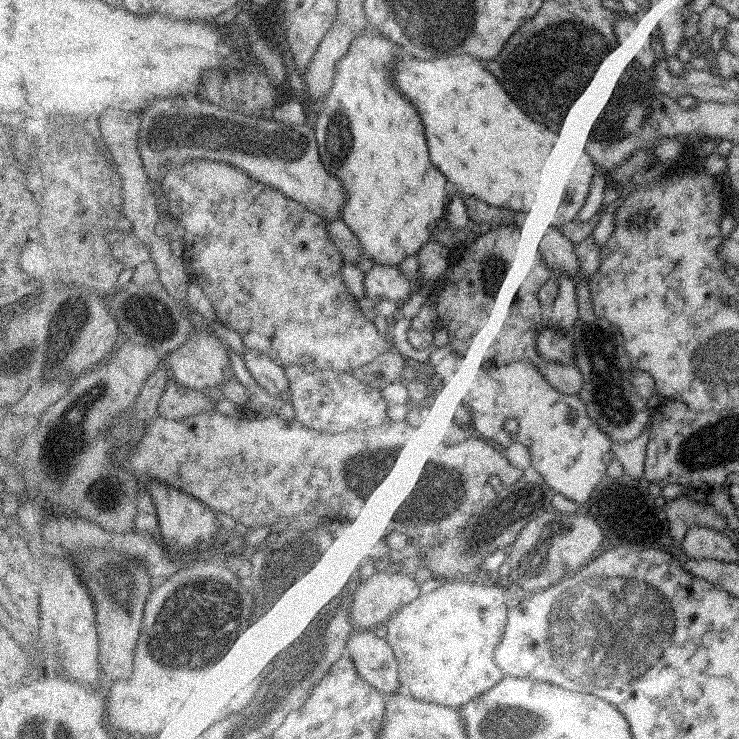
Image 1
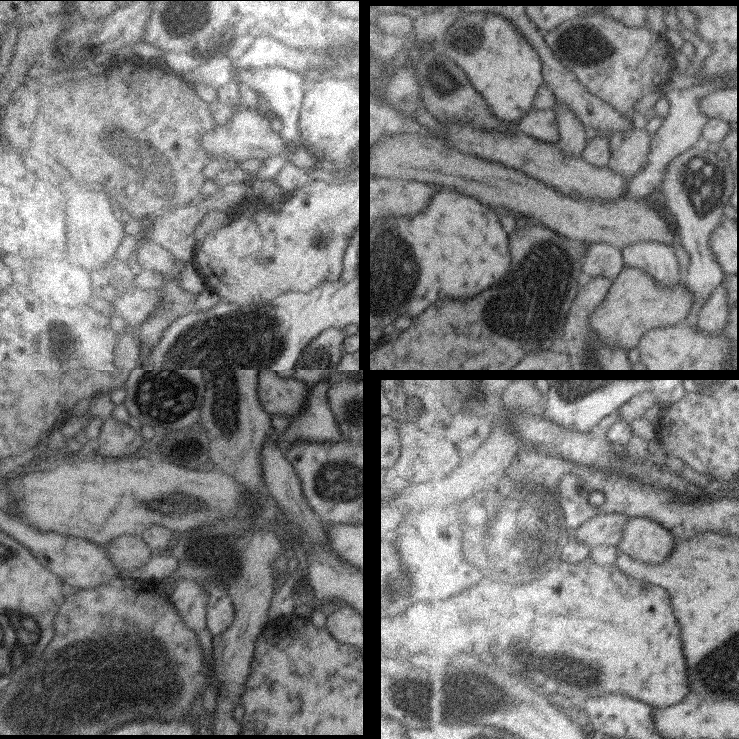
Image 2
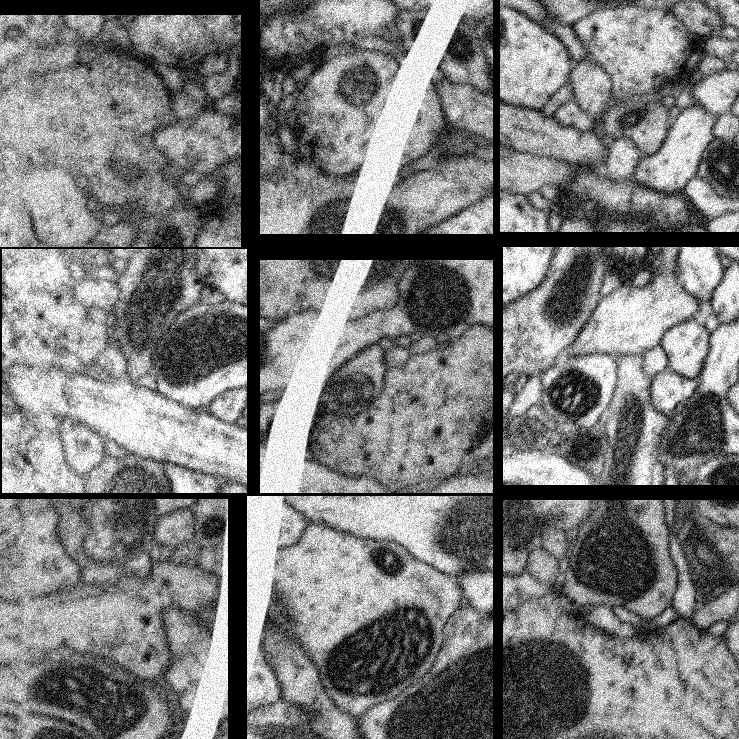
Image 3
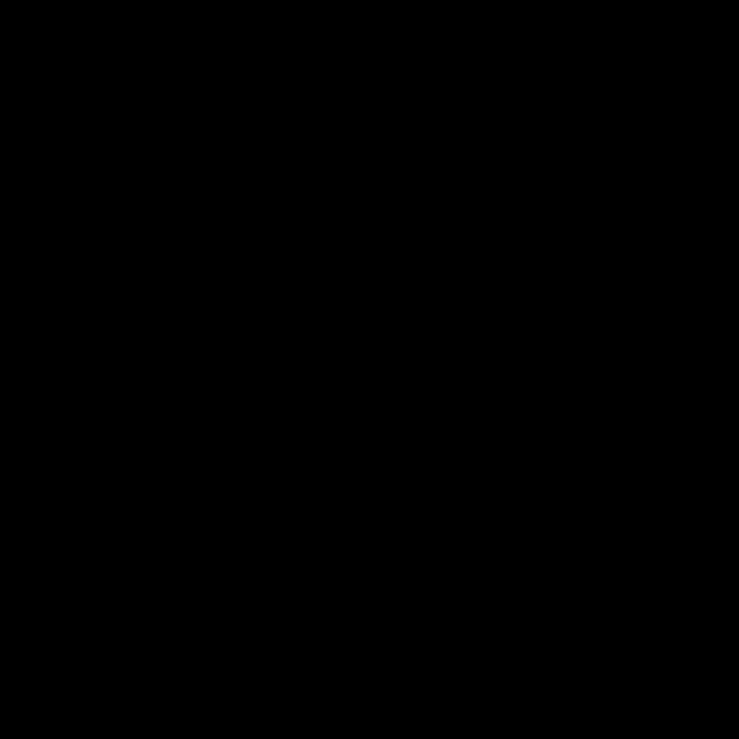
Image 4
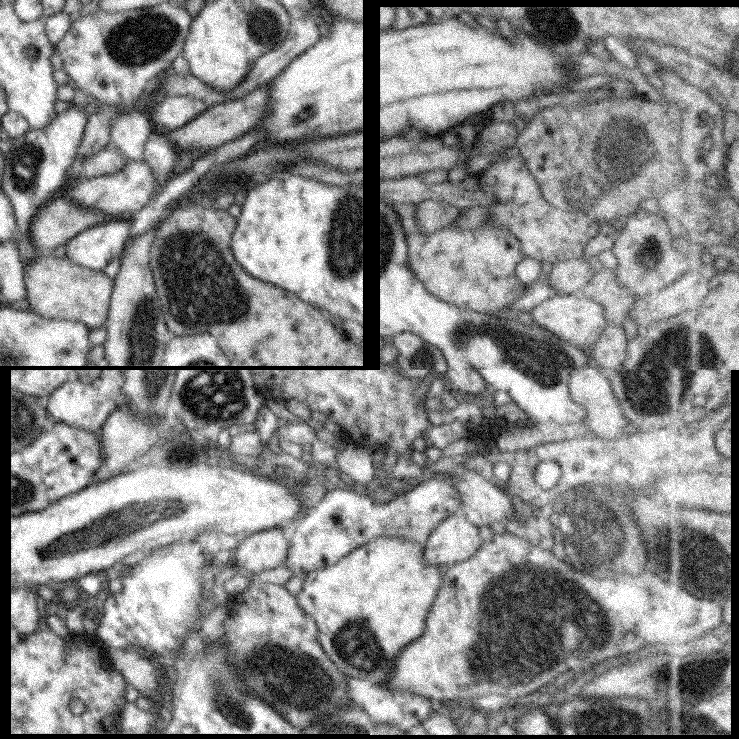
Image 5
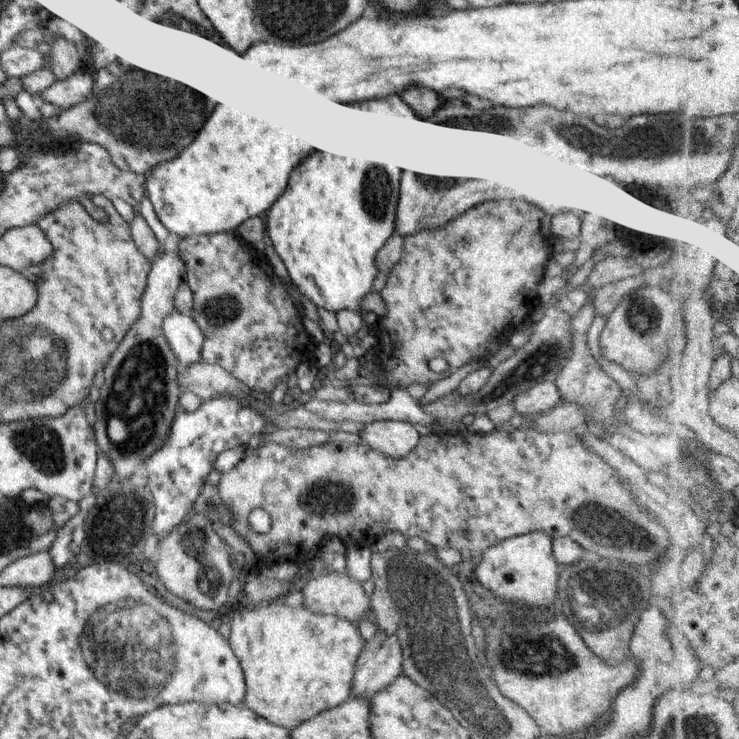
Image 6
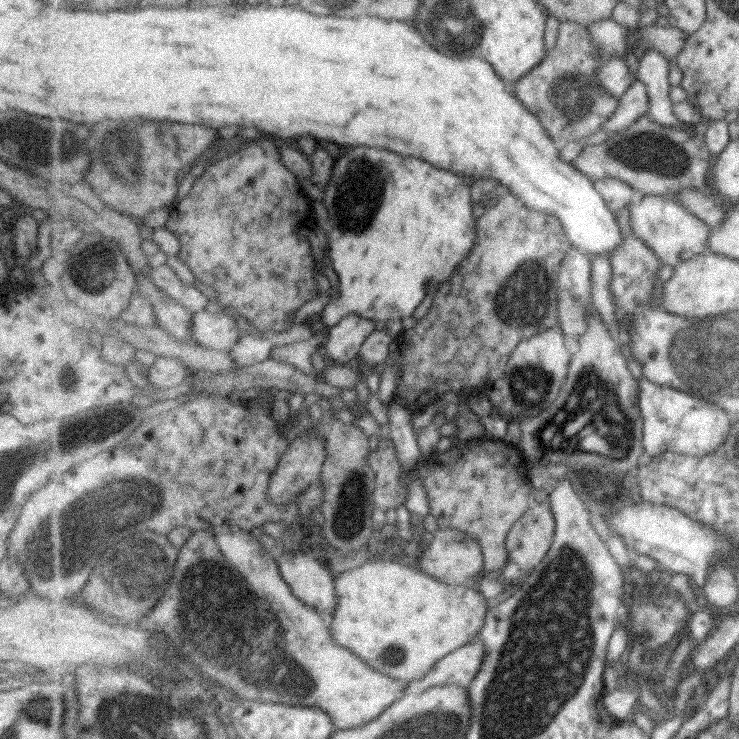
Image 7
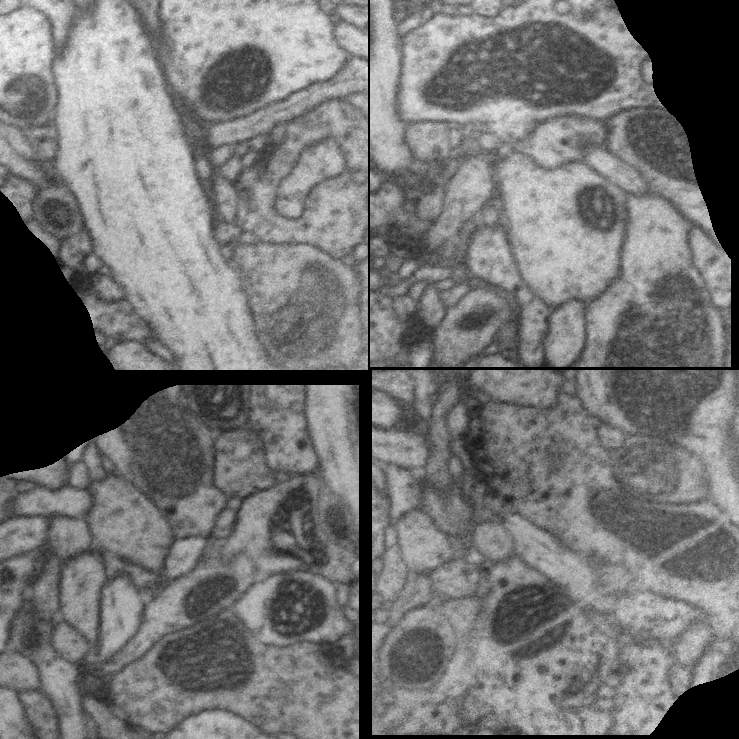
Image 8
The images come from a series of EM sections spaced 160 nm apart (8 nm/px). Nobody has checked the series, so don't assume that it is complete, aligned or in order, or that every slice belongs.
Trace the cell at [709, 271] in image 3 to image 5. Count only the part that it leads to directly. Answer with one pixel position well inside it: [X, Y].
[91, 249]

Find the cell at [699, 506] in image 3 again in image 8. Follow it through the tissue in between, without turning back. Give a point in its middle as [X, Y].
[276, 407]

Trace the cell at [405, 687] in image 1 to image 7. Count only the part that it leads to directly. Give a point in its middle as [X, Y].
[399, 619]

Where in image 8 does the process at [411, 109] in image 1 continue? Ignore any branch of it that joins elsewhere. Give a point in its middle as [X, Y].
[234, 39]

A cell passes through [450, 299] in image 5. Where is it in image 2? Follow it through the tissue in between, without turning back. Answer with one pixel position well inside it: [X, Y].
[268, 250]

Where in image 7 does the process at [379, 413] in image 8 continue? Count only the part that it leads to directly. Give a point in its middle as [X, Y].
[344, 344]

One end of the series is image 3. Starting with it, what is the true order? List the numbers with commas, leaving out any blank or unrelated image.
3, 2, 5, 8, 7, 6, 1

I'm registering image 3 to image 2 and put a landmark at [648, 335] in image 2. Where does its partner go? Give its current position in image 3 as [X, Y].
[677, 326]

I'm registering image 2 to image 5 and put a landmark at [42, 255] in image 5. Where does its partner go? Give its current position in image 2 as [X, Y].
[687, 265]

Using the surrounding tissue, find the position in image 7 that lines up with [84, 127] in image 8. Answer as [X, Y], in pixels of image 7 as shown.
[405, 61]

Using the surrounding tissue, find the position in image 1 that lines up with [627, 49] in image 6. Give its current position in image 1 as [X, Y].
[99, 49]

